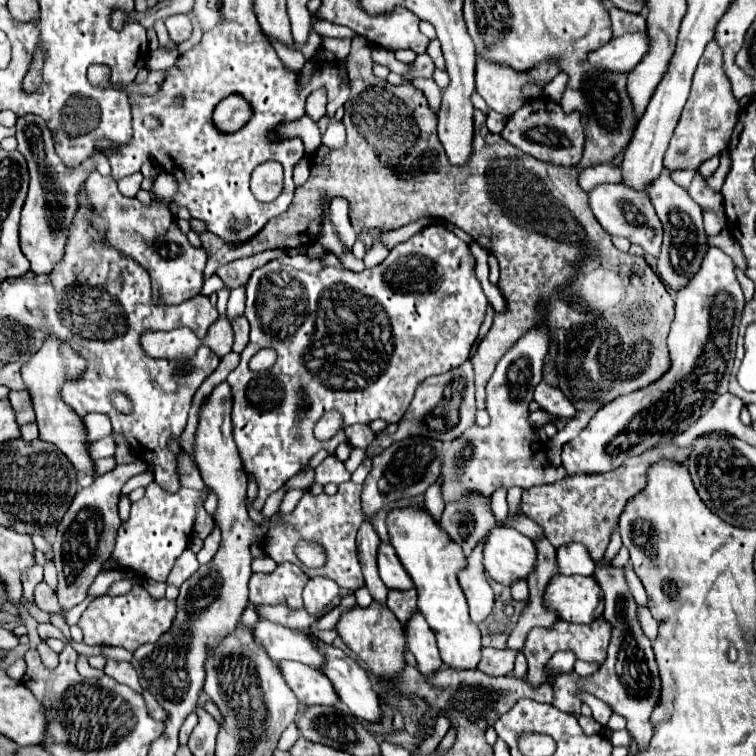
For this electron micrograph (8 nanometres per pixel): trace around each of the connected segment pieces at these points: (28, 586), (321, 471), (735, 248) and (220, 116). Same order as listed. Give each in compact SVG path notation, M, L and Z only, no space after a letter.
M34 564L22 574L22 588L24 588L24 598L28 602L34 602L34 588L36 584L42 582L42 566Z
M328 456L318 468L316 468L316 482L326 486L328 482L334 482L334 484L342 484L342 482L348 482L350 480L350 472L346 470L344 462L340 462L338 458L334 456Z
M722 230L718 236L708 236L708 246L716 246L716 248L722 248L726 254L732 256L734 264L738 264L738 268L746 270L746 262L742 260L742 252L740 252L740 246L738 242L728 234L728 230Z
M232 94L216 106L212 120L220 132L236 132L238 128L242 128L242 124L246 124L246 120L250 120L250 114L250 104L242 100L242 96Z

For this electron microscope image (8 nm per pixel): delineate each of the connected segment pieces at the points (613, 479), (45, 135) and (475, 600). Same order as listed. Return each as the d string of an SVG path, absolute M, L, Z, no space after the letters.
M666 442L666 444L658 444L656 448L650 448L642 456L634 456L626 460L620 468L612 472L578 474L558 480L554 484L528 488L522 492L522 512L544 528L544 534L554 548L560 548L562 544L570 544L570 542L580 542L588 548L592 560L598 562L606 552L606 546L610 542L610 532L614 530L614 526L618 526L618 518L626 506L626 500L630 500L636 492L640 492L646 486L646 472L650 464L656 464L662 458L674 460L678 464L686 464L692 448L694 444L682 448L672 442Z
M28 114L18 118L16 140L18 140L18 150L26 158L30 172L30 190L20 220L20 248L22 254L28 258L32 266L30 270L34 274L50 274L54 264L58 264L58 260L62 260L64 256L66 236L74 220L74 212L78 208L76 194L86 178L84 164L78 166L76 170L70 170L66 168L66 164L62 164L62 160L54 152L50 130L40 116Z
M486 536L466 558L466 568L458 572L458 582L470 606L470 618L476 624L482 622L492 612L492 606L494 606L494 594L486 580L486 572L482 568L482 544L484 542L486 542Z

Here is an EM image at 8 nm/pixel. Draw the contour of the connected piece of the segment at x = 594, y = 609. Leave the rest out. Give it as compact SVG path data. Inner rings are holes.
M554 576L544 602L566 622L590 624L604 612L602 588L592 576Z

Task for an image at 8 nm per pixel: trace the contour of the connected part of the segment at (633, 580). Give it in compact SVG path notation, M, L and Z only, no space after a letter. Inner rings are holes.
M626 566L624 572L626 572L626 578L628 578L628 586L630 586L630 590L632 590L634 598L636 598L636 604L638 606L646 606L648 604L648 596L646 596L646 590L644 590L642 582L638 580L638 576L634 574L634 570L630 566Z

